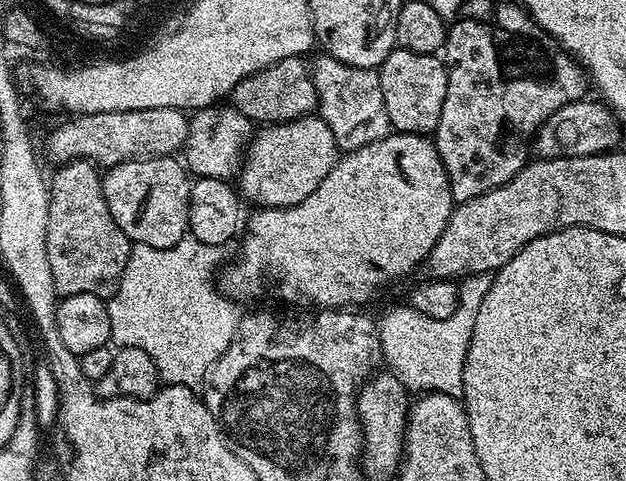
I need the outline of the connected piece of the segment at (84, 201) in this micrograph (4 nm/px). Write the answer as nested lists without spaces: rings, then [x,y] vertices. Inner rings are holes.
[[[87,160],[66,162],[57,170],[60,171],[50,178],[48,199],[50,206],[60,206],[60,218],[52,218],[52,230],[46,230],[46,238],[72,234],[72,242],[60,242],[60,246],[64,246],[64,254],[60,254],[64,266],[56,266],[54,278],[60,278],[60,286],[68,286],[68,290],[100,290],[100,298],[107,300],[120,283],[120,266],[126,268],[126,262],[124,250],[120,250],[120,254],[96,254],[96,246],[92,246],[96,238],[100,238],[100,242],[112,238],[112,234],[104,234],[104,230],[112,230],[112,222],[104,218],[104,214],[110,214],[110,208],[106,208],[101,171]]]

